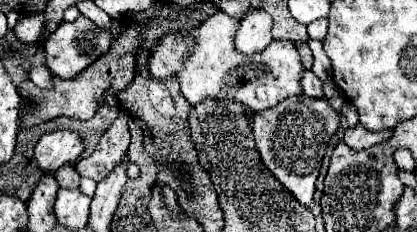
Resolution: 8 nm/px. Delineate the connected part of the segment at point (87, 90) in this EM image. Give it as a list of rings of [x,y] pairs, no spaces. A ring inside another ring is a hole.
[[[126,27],[124,33],[118,37],[118,41],[110,47],[110,51],[96,59],[88,69],[84,69],[80,75],[76,75],[74,79],[60,79],[60,77],[54,77],[54,87],[52,89],[40,89],[36,87],[34,83],[30,81],[22,81],[20,83],[20,97],[34,97],[36,103],[28,103],[24,107],[24,121],[22,125],[24,127],[32,127],[32,125],[38,125],[38,123],[44,123],[44,121],[50,121],[54,117],[76,117],[76,119],[82,119],[82,121],[88,121],[94,117],[96,109],[102,105],[102,97],[106,93],[112,93],[116,95],[118,91],[122,91],[130,81],[132,81],[132,75],[134,75],[134,69],[136,69],[136,51],[138,47],[142,45],[142,33],[140,29],[136,27]]]

